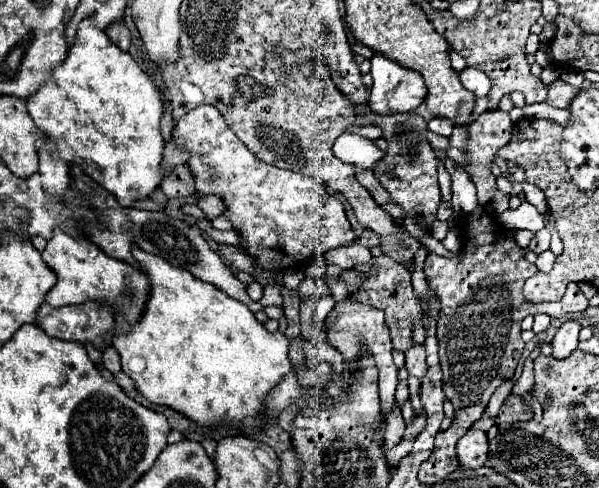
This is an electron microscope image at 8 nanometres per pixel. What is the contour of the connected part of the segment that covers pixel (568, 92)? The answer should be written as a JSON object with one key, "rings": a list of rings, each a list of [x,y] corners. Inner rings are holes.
{"rings":[[[557,78],[555,82],[549,84],[549,96],[547,96],[547,104],[555,106],[555,108],[569,108],[569,102],[573,102],[573,96],[577,94],[577,88],[563,82],[561,78]]]}

